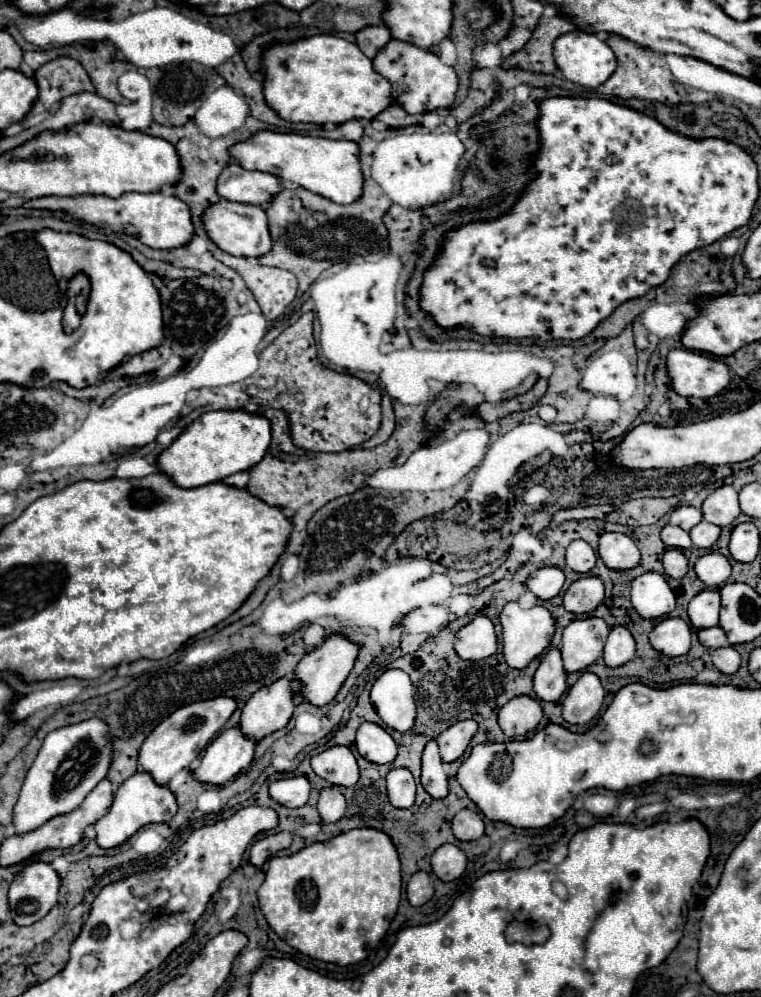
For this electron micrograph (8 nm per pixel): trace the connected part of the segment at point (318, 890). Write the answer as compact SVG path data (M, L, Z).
M352 829L352 831L346 831L346 833L334 837L334 839L326 841L326 843L308 845L302 851L298 851L296 855L290 855L290 857L272 857L268 861L266 879L260 885L260 889L258 889L258 901L260 901L260 909L262 909L268 925L274 929L274 933L280 939L284 939L288 945L292 945L294 949L298 949L300 953L304 953L304 955L308 955L312 959L320 959L320 961L326 961L326 963L334 963L334 965L346 967L346 965L354 965L354 963L364 961L370 955L370 951L376 949L376 945L380 943L380 939L388 931L392 917L396 915L396 909L398 909L398 903L400 903L400 889L402 889L400 859L398 859L398 851L396 851L394 843L390 841L390 837L384 835L382 831L376 831L376 829Z

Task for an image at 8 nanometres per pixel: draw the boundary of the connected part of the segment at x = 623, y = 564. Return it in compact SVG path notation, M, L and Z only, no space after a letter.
M604 533L598 543L598 555L608 569L626 571L640 565L642 555L636 543L624 533Z

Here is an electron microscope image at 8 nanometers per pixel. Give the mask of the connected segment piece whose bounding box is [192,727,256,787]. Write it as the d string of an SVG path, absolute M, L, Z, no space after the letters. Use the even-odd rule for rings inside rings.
M232 727L206 747L200 765L192 771L192 777L198 783L220 787L250 765L254 749L256 743L244 737L238 727Z

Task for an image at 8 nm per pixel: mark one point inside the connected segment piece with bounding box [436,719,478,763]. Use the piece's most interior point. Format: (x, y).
(453, 742)

